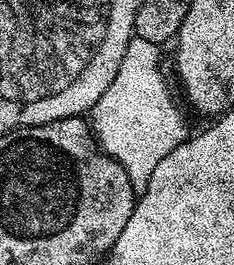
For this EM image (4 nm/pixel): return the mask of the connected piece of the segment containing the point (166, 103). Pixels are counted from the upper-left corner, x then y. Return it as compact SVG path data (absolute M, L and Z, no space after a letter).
M133 35L114 82L90 110L90 127L100 151L124 167L137 194L143 192L150 182L154 166L158 166L170 150L190 135L190 129L184 125L158 68L158 52L159 45Z

